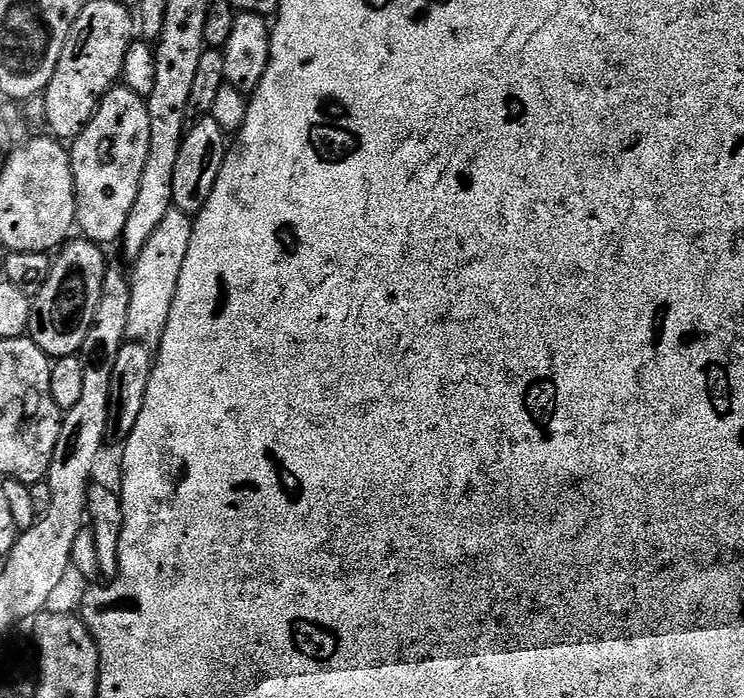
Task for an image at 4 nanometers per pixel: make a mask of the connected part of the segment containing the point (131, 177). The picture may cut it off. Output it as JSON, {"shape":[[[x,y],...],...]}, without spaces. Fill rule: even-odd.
{"shape":[[[123,86],[111,88],[100,99],[100,104],[96,107],[96,113],[90,118],[88,125],[76,135],[76,139],[71,141],[70,144],[74,190],[76,191],[76,228],[83,239],[90,240],[92,243],[101,246],[109,246],[108,244],[115,245],[119,241],[122,230],[126,226],[126,218],[130,218],[130,210],[134,207],[134,197],[138,194],[138,182],[142,182],[142,166],[146,166],[146,154],[150,154],[150,114],[148,113],[147,99],[134,94],[134,90]]]}

